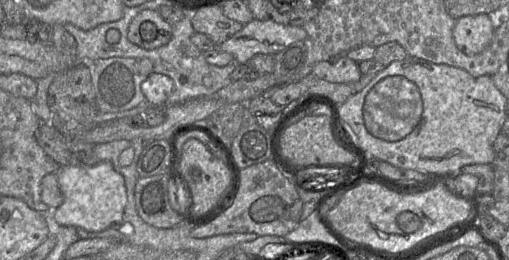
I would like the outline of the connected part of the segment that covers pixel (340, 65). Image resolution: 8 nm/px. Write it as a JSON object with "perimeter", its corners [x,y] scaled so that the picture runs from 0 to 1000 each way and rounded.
{"perimeter":[[[680,212],[652,219],[617,246],[611,281],[650,319],[692,319],[711,292],[703,242]]]}

